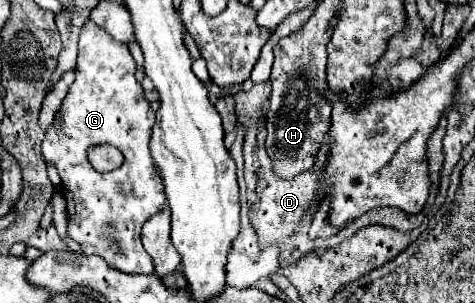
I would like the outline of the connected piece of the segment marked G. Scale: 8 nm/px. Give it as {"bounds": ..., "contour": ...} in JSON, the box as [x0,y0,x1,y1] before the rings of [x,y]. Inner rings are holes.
{"bounds":[42,19,166,273],"contour":[[[88,19],[88,23],[84,23],[82,27],[78,61],[74,71],[76,79],[70,85],[58,113],[54,115],[54,119],[60,119],[60,125],[52,123],[46,129],[46,137],[42,141],[44,161],[48,165],[54,165],[62,179],[62,195],[68,203],[68,235],[82,245],[84,255],[98,255],[110,267],[122,273],[154,273],[152,257],[146,253],[140,241],[140,229],[148,221],[148,215],[154,215],[156,211],[166,207],[162,177],[148,149],[152,125],[156,123],[156,113],[150,109],[150,103],[144,99],[144,91],[134,77],[136,63],[128,47],[112,39],[112,35],[92,23],[92,19]],[[104,143],[118,147],[124,155],[122,167],[108,173],[96,171],[88,161],[88,149],[92,145]]]}

